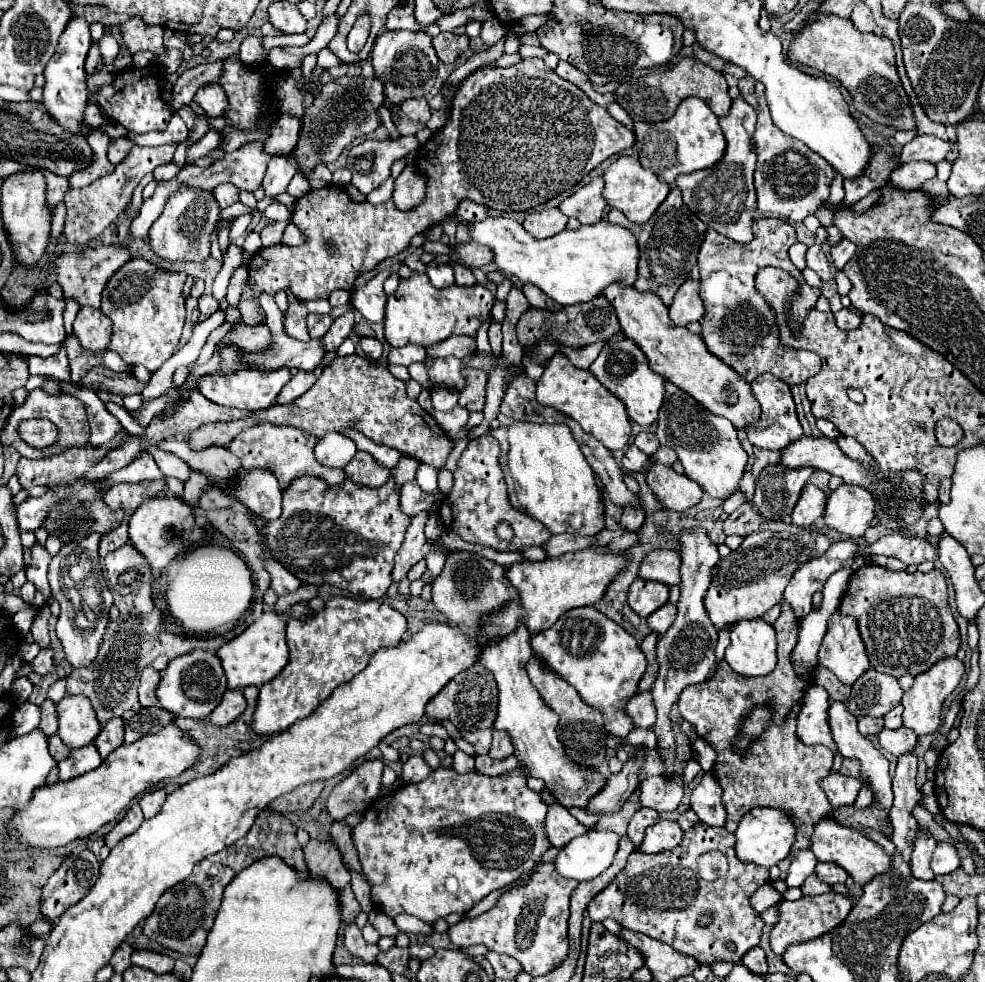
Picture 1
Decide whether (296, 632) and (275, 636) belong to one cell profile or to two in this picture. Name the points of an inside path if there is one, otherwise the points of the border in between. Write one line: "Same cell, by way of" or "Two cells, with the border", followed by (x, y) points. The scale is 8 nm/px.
Two cells, with the border (277, 676), (289, 662), (290, 651), (286, 640), (288, 622), (291, 619), (305, 622), (312, 619), (316, 613)

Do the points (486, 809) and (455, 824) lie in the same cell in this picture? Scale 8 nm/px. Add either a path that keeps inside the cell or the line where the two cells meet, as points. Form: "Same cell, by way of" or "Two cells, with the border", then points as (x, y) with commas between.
Same cell, by way of (471, 812)

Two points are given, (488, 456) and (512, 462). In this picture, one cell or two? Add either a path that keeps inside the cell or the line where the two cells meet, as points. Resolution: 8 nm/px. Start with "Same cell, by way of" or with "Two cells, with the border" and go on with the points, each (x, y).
Two cells, with the border (489, 432), (499, 441), (500, 448), (502, 449), (500, 464), (508, 487), (508, 500), (511, 502), (512, 508), (518, 509), (525, 516)

